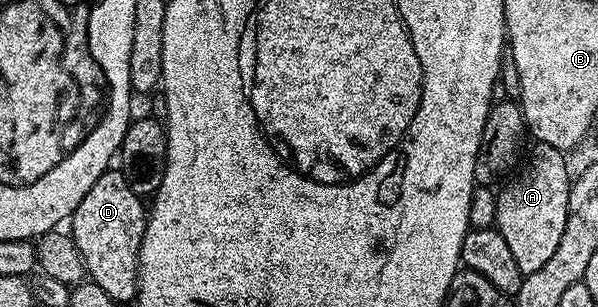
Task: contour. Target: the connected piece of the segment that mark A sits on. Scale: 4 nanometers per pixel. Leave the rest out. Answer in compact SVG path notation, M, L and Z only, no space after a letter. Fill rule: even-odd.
M536 142L534 149L513 180L497 196L496 228L503 235L522 276L539 271L559 247L567 221L571 173L564 150Z

